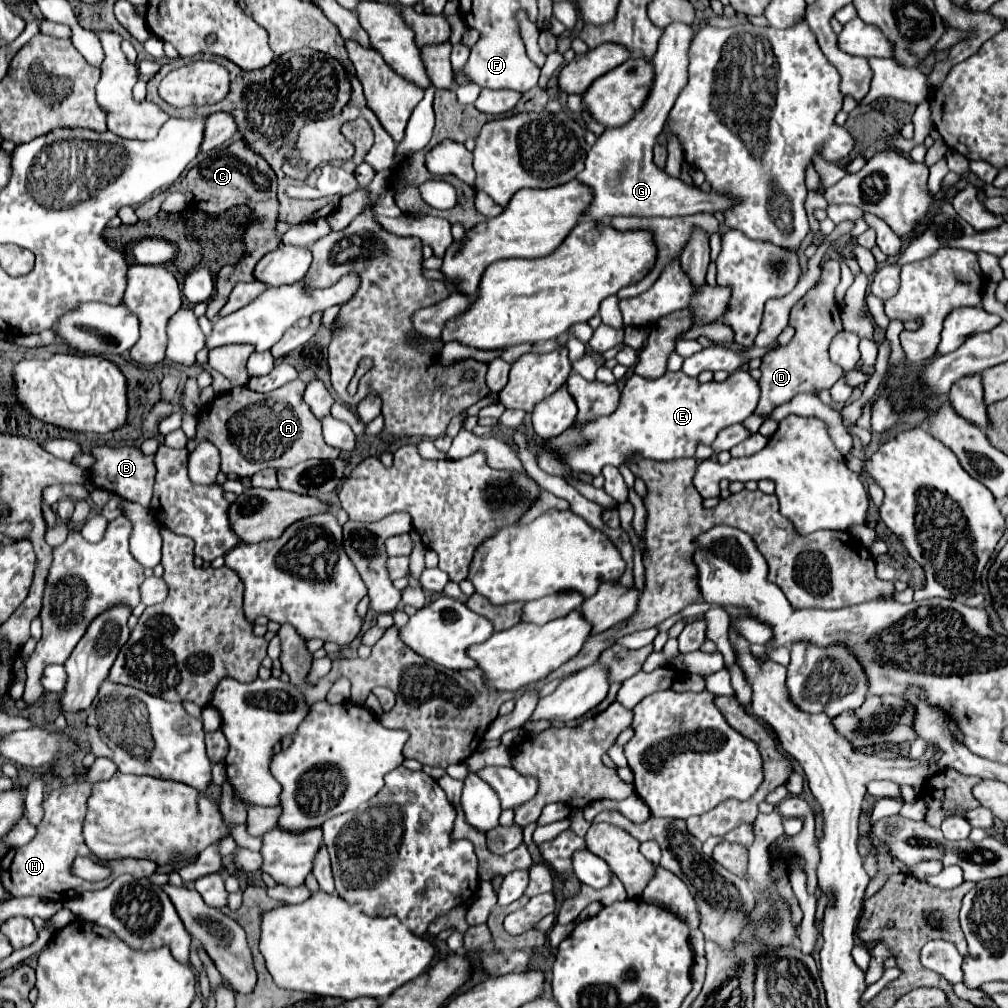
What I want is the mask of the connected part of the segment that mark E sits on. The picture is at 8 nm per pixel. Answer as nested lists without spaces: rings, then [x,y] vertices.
[[[737,369],[721,383],[699,383],[683,371],[667,371],[659,379],[645,379],[633,373],[621,391],[621,401],[613,415],[597,417],[585,425],[575,421],[557,439],[547,439],[545,447],[557,453],[571,471],[587,475],[599,475],[605,465],[619,467],[629,457],[655,461],[693,457],[699,443],[711,445],[721,429],[753,415],[759,393],[757,381],[743,369]]]

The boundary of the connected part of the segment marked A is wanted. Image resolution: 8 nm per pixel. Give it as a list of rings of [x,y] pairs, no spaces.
[[[295,379],[271,393],[257,393],[249,387],[235,387],[229,395],[219,395],[201,415],[197,425],[197,435],[193,441],[187,443],[187,451],[193,451],[201,439],[209,439],[221,453],[221,471],[225,475],[241,475],[251,477],[253,473],[273,467],[273,469],[287,469],[307,459],[337,459],[339,451],[329,447],[321,435],[321,423],[309,411],[309,405],[303,401],[305,383]]]

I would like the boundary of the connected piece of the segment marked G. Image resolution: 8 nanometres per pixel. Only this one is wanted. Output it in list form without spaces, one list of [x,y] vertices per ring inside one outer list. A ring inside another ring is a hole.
[[[673,23],[665,29],[665,35],[659,41],[659,49],[657,55],[653,57],[653,69],[655,69],[655,77],[653,77],[653,87],[649,91],[649,99],[645,99],[645,107],[641,107],[639,115],[635,115],[635,121],[625,123],[621,127],[615,129],[607,129],[597,143],[591,147],[591,151],[585,157],[585,169],[577,175],[577,181],[581,181],[583,185],[587,185],[593,191],[593,199],[587,205],[587,209],[583,211],[583,215],[591,217],[591,221],[599,223],[603,221],[603,217],[615,217],[615,215],[635,215],[635,217],[681,217],[681,215],[695,215],[701,211],[709,211],[713,213],[717,211],[725,211],[727,207],[733,205],[731,199],[723,197],[723,195],[715,195],[711,193],[703,193],[697,187],[687,187],[685,183],[681,183],[675,177],[669,177],[665,171],[661,171],[655,163],[653,163],[653,147],[657,143],[657,135],[663,131],[663,125],[669,117],[669,111],[679,95],[679,91],[683,89],[683,85],[687,83],[687,65],[689,65],[689,45],[691,45],[691,37],[693,37],[693,27],[683,25],[683,23]]]

